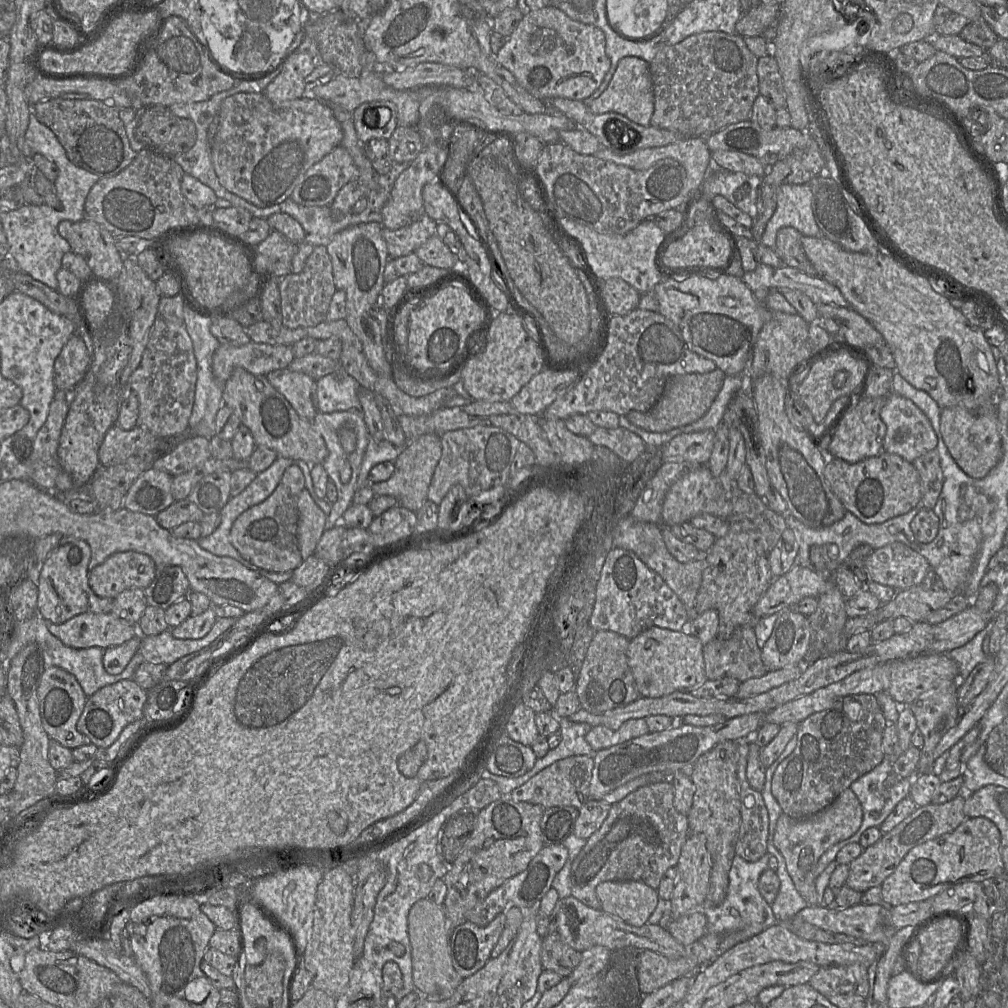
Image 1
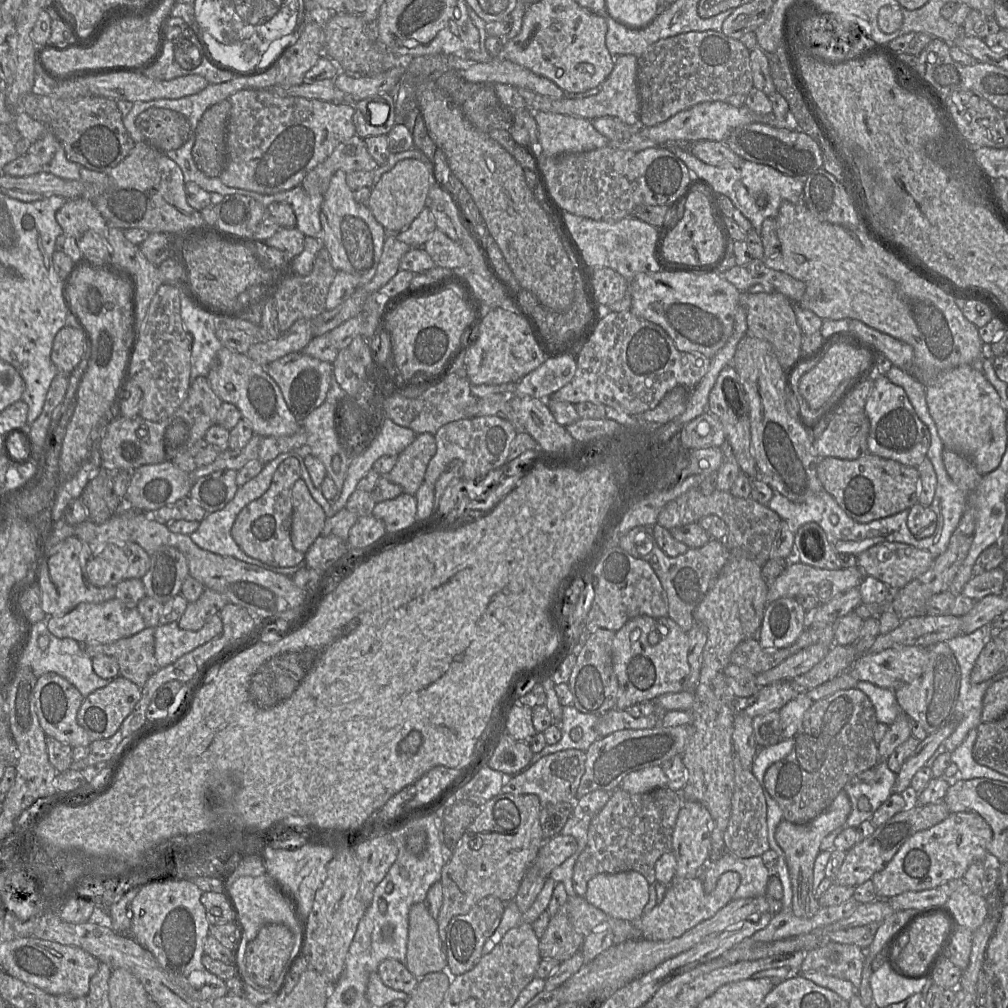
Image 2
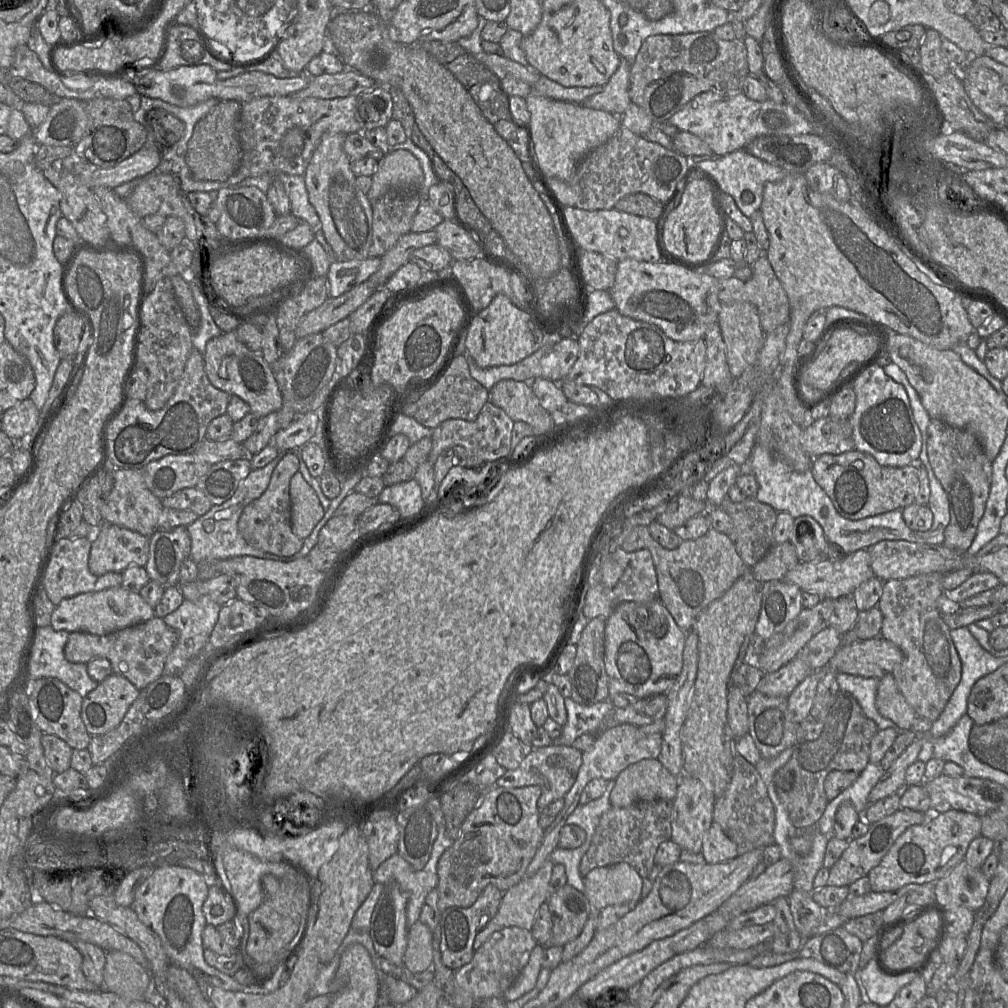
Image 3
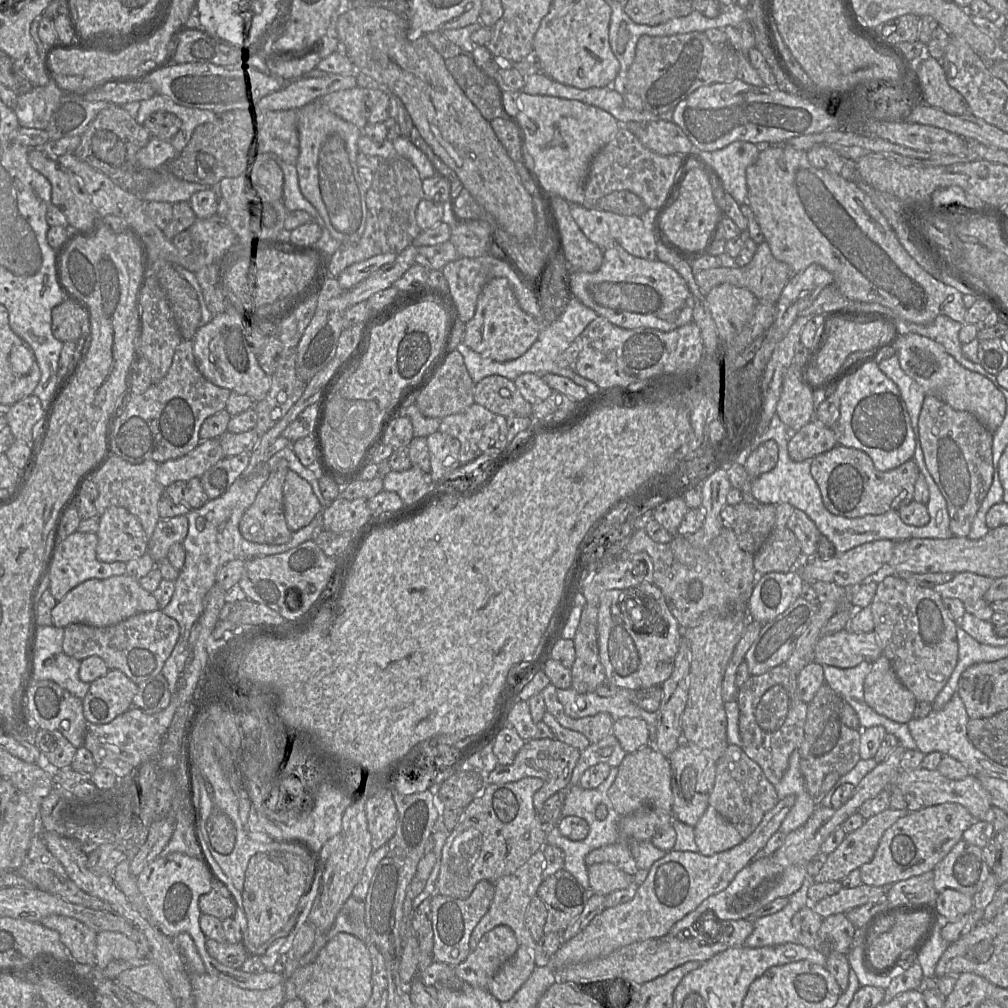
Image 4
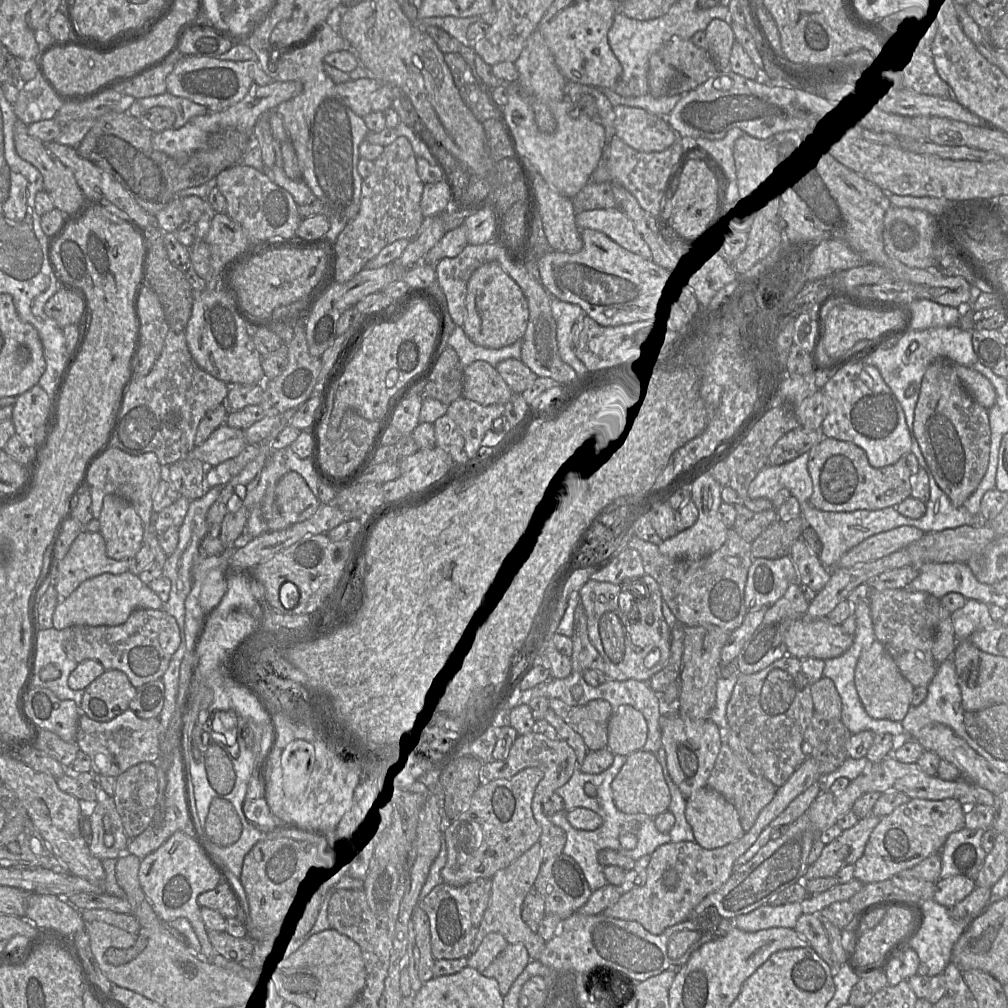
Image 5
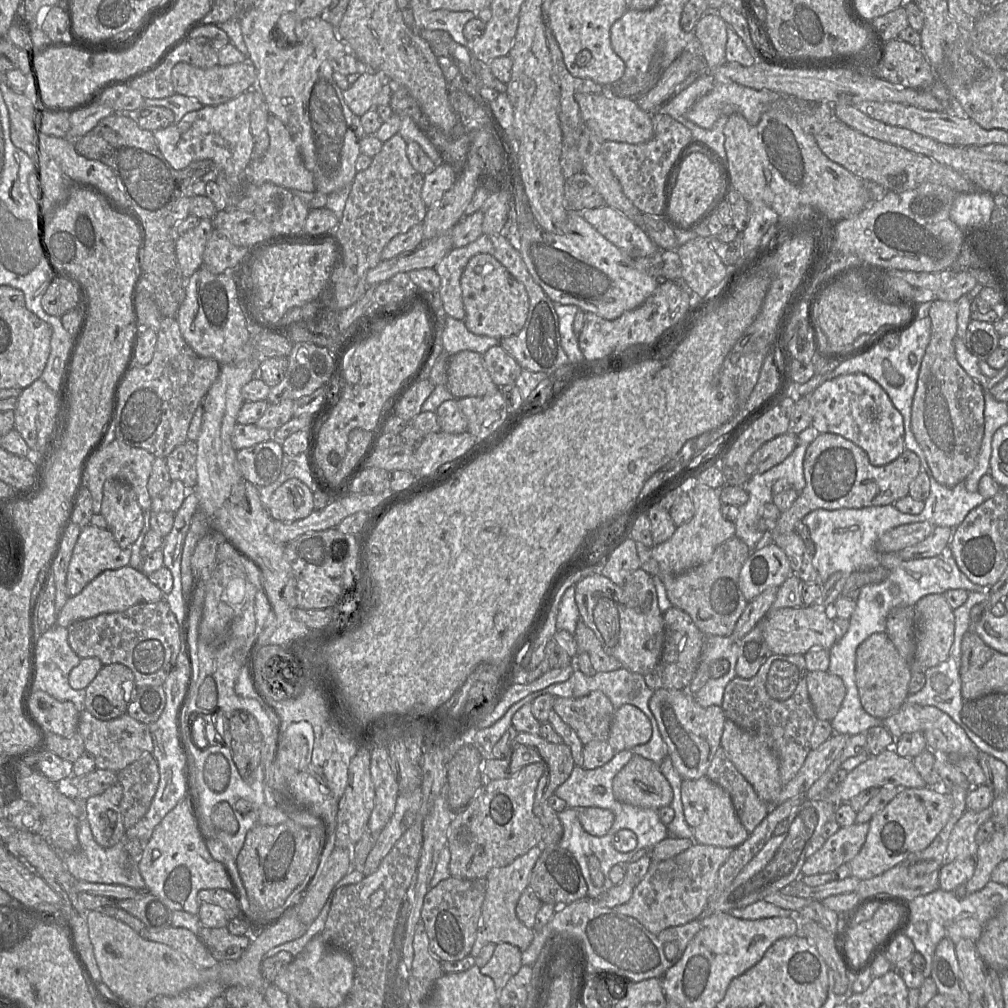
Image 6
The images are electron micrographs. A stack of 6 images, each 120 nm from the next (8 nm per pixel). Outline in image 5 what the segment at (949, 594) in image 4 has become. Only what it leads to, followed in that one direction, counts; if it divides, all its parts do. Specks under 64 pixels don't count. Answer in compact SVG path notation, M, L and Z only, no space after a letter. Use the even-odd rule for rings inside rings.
M928 563L919 566L918 572L918 576L907 587L910 590L927 592L939 599L948 593L956 592L967 600L974 599L989 606L998 601L992 590L993 586L979 582L966 563Z

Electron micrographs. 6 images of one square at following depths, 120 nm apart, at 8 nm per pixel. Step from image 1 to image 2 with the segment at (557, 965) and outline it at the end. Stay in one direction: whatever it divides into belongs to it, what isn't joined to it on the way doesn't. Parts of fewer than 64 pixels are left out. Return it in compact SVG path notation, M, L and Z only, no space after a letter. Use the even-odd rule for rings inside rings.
M566 903L550 917L548 926L539 941L541 958L554 958L562 962L580 951L584 936L569 921Z

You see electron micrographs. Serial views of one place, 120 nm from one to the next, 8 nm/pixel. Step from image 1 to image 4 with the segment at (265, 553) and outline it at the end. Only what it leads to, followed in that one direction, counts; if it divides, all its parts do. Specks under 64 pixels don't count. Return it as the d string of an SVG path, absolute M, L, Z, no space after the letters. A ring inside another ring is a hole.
M281 459L260 489L253 504L243 514L239 531L245 540L267 545L281 545L290 541L292 532L287 526L283 501L283 485L288 471L290 469L287 460Z

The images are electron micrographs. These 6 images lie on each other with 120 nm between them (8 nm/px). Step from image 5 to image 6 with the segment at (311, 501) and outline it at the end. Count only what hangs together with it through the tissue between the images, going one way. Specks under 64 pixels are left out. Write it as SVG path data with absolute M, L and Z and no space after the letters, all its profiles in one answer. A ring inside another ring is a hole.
M297 478L284 482L271 496L268 512L273 520L294 522L314 511L313 493Z

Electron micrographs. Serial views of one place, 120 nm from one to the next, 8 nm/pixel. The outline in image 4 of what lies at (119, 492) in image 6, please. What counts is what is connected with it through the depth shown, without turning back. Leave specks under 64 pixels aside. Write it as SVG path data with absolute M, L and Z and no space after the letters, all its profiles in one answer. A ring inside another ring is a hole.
M111 506L98 520L98 561L127 563L147 553L148 539L142 525L139 519L126 509Z

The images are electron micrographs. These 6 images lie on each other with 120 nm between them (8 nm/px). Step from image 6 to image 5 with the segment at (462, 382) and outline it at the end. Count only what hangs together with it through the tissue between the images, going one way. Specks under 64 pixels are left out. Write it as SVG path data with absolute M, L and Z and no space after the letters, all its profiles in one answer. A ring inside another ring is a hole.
M477 360L463 369L462 397L481 405L506 404L514 392L496 367Z

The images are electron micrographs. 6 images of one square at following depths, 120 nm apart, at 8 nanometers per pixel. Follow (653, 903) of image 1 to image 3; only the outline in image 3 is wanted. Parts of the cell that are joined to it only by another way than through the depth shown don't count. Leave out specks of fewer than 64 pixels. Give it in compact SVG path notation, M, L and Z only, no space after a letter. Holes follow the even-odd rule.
M625 862L594 868L584 877L584 894L591 907L596 911L610 905L636 904L642 899L642 886L642 877Z

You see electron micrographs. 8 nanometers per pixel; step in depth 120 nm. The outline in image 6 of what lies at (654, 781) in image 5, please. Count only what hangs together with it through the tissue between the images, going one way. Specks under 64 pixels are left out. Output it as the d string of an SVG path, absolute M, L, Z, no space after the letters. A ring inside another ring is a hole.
M633 755L632 759L614 777L613 793L616 800L621 803L655 810L671 805L673 800L672 787L661 772L660 765L639 755Z

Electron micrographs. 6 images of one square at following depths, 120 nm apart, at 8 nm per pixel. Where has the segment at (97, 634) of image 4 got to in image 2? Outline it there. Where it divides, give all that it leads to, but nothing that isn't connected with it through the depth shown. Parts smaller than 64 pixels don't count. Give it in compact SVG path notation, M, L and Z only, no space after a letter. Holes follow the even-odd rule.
M146 627L139 633L107 644L82 644L90 657L106 655L114 657L122 677L142 688L148 678L160 667L154 654L155 628Z

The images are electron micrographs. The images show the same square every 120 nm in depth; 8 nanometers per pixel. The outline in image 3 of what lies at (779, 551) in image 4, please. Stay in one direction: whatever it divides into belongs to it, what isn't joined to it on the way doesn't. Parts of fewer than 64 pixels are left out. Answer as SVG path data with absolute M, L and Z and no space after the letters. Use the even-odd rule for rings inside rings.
M790 541L773 544L768 553L751 568L760 583L783 580L787 572L799 563L795 547Z

